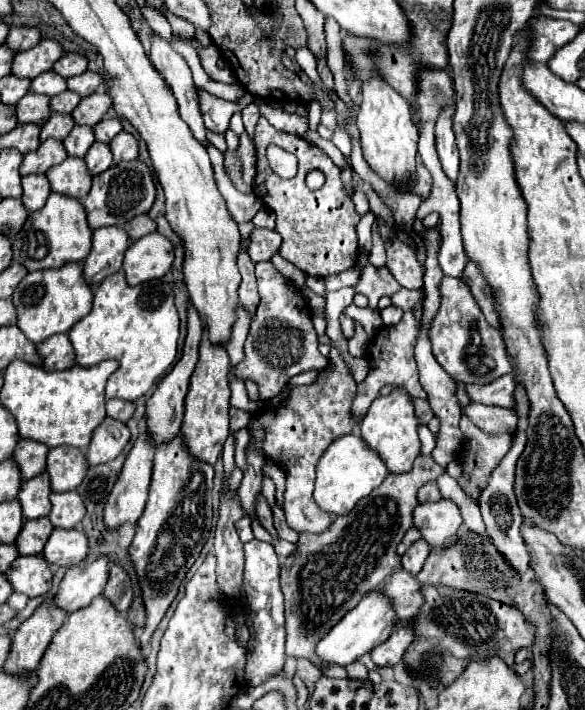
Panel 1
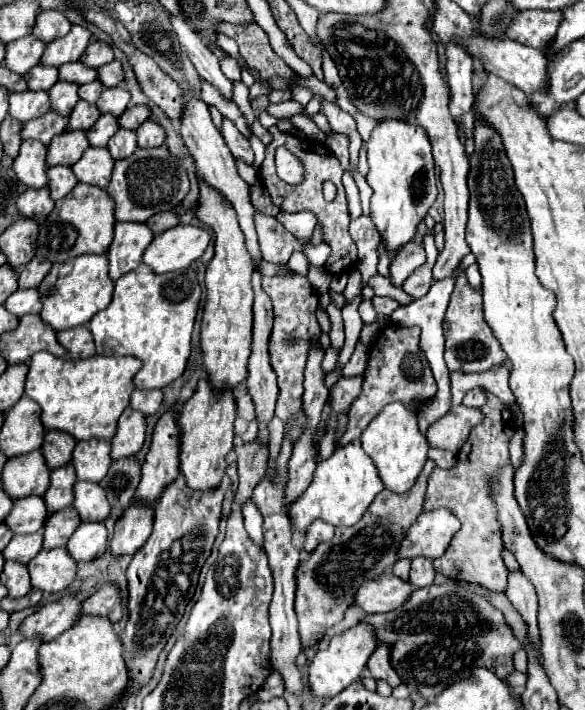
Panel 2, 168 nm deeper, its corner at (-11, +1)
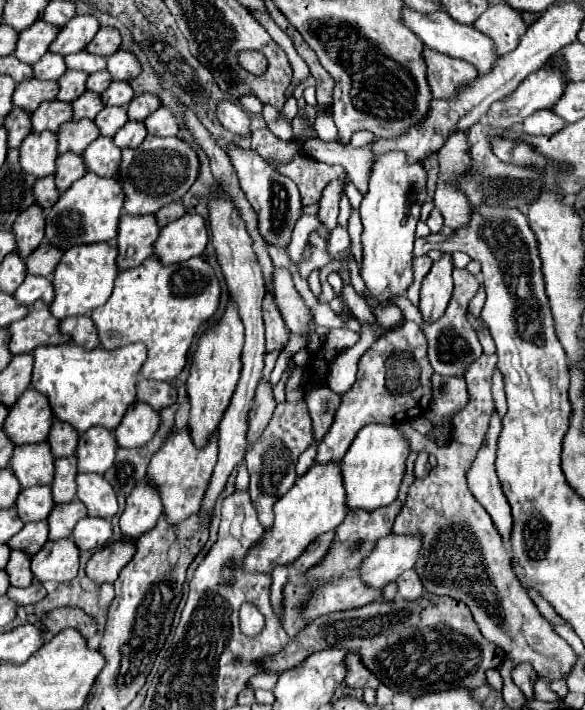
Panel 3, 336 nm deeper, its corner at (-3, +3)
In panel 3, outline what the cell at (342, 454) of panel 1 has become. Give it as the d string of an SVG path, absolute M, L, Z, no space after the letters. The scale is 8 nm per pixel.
M340 463L312 465L308 473L298 477L294 487L274 503L274 523L270 529L264 531L262 539L248 551L242 561L242 569L246 573L270 575L274 567L290 565L318 535L334 531L344 521L344 499L346 491L340 475Z

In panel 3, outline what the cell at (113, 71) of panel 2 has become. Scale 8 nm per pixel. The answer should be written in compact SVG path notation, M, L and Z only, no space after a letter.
M116 51L114 55L108 57L108 71L112 73L114 79L118 81L130 81L136 79L142 73L142 65L138 61L138 57L130 51Z

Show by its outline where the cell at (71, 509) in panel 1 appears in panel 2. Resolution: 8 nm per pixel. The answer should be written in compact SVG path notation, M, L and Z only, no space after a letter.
M78 481L74 485L74 509L82 521L104 521L110 515L106 493L98 483Z

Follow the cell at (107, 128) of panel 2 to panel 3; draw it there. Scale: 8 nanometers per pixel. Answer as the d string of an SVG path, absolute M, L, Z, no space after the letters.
M104 107L100 111L100 115L96 115L96 125L100 127L100 135L108 135L112 137L120 127L126 125L128 115L126 115L126 107Z

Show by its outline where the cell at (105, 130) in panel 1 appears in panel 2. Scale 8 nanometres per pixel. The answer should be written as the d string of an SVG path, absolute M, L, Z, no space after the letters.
M130 105L120 117L118 117L118 127L120 129L130 129L134 131L138 125L142 125L150 117L150 109L146 105Z

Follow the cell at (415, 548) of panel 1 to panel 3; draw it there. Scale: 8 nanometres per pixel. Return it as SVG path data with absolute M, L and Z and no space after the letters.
M414 569L406 571L404 575L400 575L396 585L398 585L398 595L402 599L406 599L406 601L416 601L416 599L420 599L424 595L424 587L422 587L422 583L420 583L420 579L418 579Z

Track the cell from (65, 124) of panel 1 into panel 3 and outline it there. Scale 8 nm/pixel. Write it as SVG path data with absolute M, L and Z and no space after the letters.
M86 91L72 103L72 107L74 107L74 121L80 121L80 119L94 119L104 109L104 103L98 93Z

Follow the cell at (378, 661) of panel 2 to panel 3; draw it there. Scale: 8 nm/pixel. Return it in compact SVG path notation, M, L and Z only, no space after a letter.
M348 655L344 663L346 663L346 677L344 677L346 687L350 687L350 689L372 687L372 689L376 689L380 685L380 681L360 663L360 659L356 659L356 655Z

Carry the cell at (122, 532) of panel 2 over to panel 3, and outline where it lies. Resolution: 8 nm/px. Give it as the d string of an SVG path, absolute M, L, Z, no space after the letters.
M116 541L112 547L104 547L102 551L94 553L90 561L86 563L86 575L96 583L114 583L118 579L118 573L134 555L134 547L128 547L126 543Z

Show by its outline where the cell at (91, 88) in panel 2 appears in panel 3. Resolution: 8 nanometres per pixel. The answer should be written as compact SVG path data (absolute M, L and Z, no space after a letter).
M106 69L100 71L100 73L92 73L92 75L88 77L88 89L90 89L90 91L96 91L96 93L106 91L110 83L112 83L112 75L110 75Z

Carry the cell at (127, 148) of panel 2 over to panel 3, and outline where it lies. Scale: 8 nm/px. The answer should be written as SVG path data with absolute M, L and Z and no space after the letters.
M128 121L116 135L114 135L114 143L118 147L138 147L144 139L146 139L148 131L146 131L146 125L144 121Z

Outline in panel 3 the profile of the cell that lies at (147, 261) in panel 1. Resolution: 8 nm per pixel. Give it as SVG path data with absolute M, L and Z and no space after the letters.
M186 213L174 223L168 223L168 227L160 231L154 255L158 255L164 265L172 265L202 255L206 243L208 243L206 219L196 213Z

